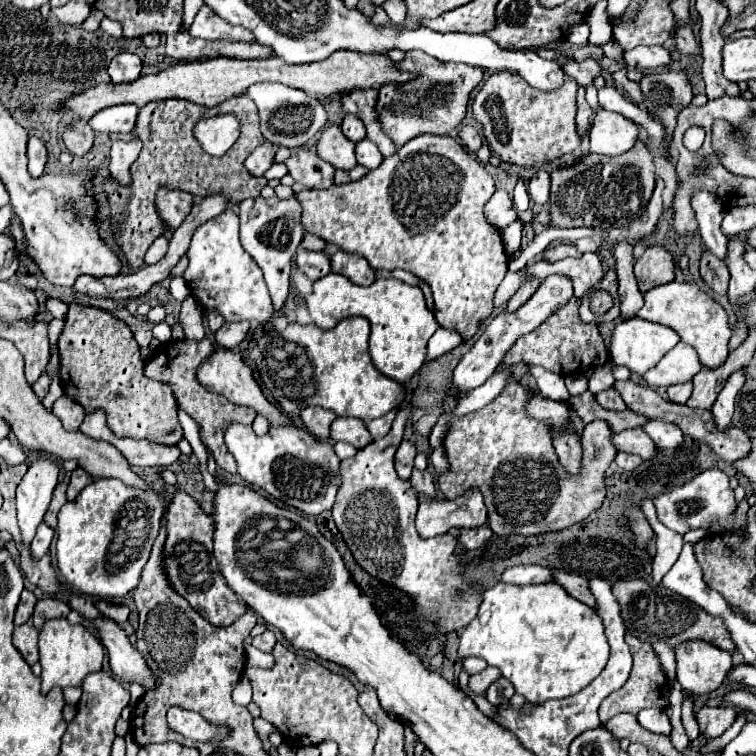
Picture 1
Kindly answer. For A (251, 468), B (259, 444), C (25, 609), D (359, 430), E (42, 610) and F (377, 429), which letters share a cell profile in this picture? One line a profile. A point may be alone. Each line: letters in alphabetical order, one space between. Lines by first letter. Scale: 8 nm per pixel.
A B
C
D
E
F

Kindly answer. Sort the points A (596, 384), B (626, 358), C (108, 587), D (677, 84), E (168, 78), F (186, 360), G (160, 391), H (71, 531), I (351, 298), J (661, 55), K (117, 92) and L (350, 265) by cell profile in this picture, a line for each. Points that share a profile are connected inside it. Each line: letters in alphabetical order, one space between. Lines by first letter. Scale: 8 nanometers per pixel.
A
B
C H
D
E K
F
G
I
J
L

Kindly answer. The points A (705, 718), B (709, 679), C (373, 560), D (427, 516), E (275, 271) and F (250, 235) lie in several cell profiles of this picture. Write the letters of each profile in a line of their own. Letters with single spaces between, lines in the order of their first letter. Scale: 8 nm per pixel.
A
B
C
D
E F

